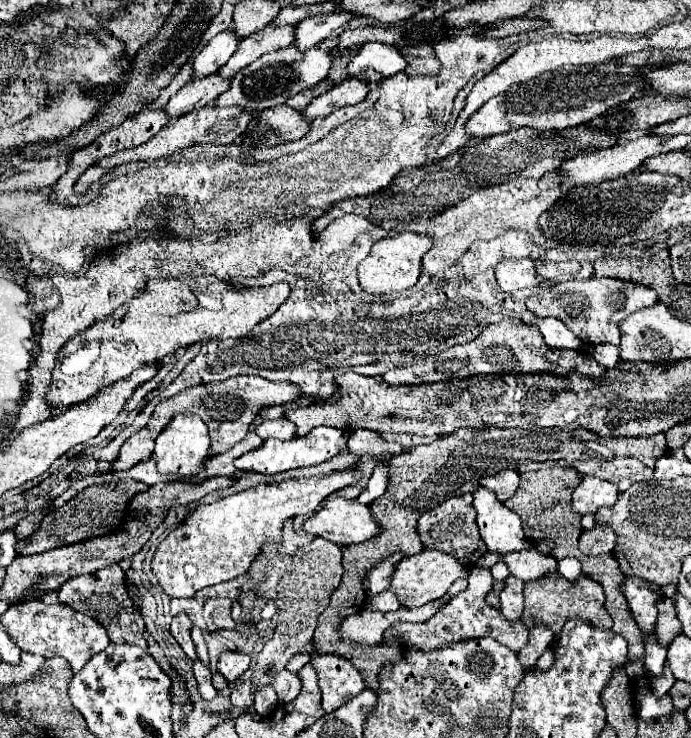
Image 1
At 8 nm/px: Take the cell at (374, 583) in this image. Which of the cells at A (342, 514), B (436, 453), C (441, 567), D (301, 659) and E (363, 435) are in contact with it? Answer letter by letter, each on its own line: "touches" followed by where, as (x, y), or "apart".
A: apart
B: touches (375, 565)
C: touches (394, 572)
D: apart
E: apart

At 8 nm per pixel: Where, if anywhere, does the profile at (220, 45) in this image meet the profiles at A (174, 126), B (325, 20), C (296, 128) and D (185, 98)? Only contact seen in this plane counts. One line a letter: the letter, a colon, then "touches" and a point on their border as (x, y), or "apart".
A: apart
B: apart
C: apart
D: touches (206, 76)

